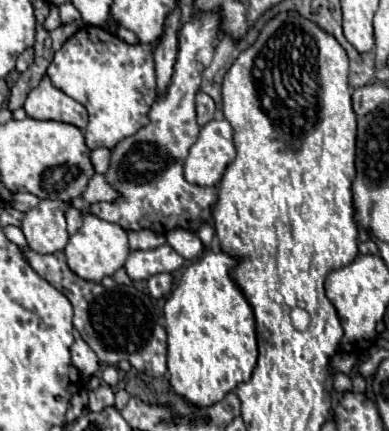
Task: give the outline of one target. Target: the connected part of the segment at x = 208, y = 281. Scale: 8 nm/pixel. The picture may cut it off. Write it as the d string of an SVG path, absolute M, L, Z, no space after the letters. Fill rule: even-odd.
M206 249L196 263L190 263L180 285L172 291L164 305L166 333L168 333L168 373L170 387L176 395L192 401L194 405L206 407L224 399L238 383L248 381L258 359L256 321L250 303L246 301L242 289L232 279L232 269L238 259L224 253Z

